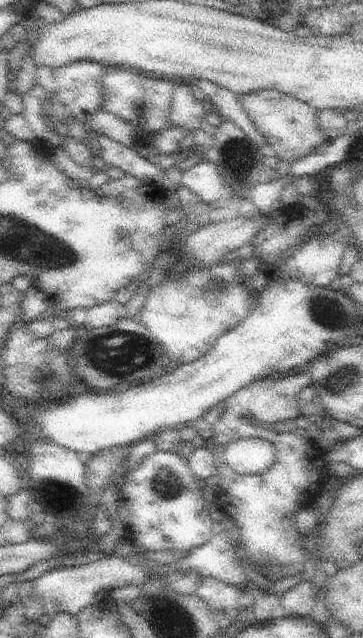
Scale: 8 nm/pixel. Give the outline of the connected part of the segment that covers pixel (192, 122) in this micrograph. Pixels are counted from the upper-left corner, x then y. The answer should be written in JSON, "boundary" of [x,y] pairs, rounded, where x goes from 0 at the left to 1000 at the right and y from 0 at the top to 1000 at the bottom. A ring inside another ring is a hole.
{"boundary":[[[488,125],[468,177],[471,196],[537,205],[576,177],[565,161],[532,147],[529,129]]]}

